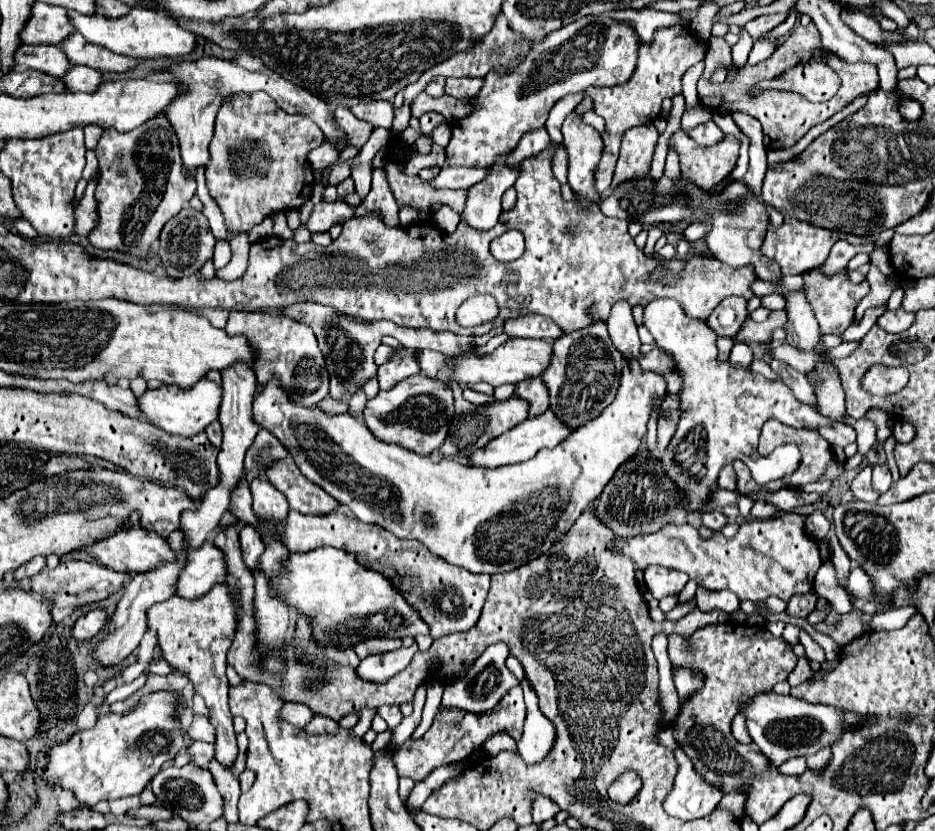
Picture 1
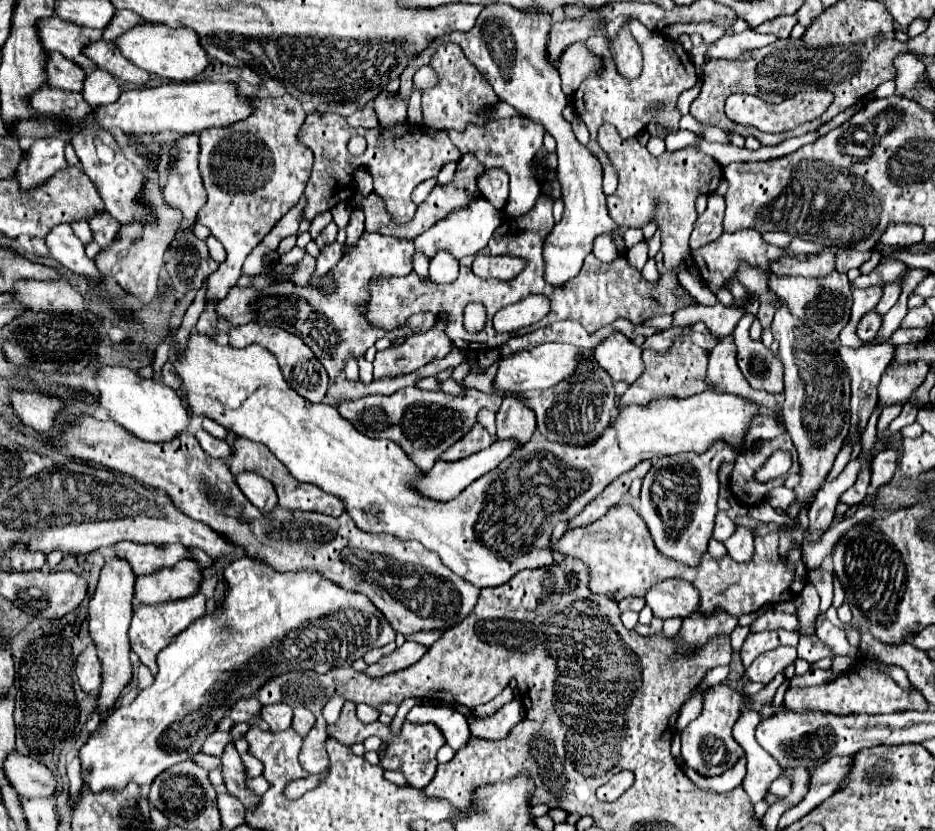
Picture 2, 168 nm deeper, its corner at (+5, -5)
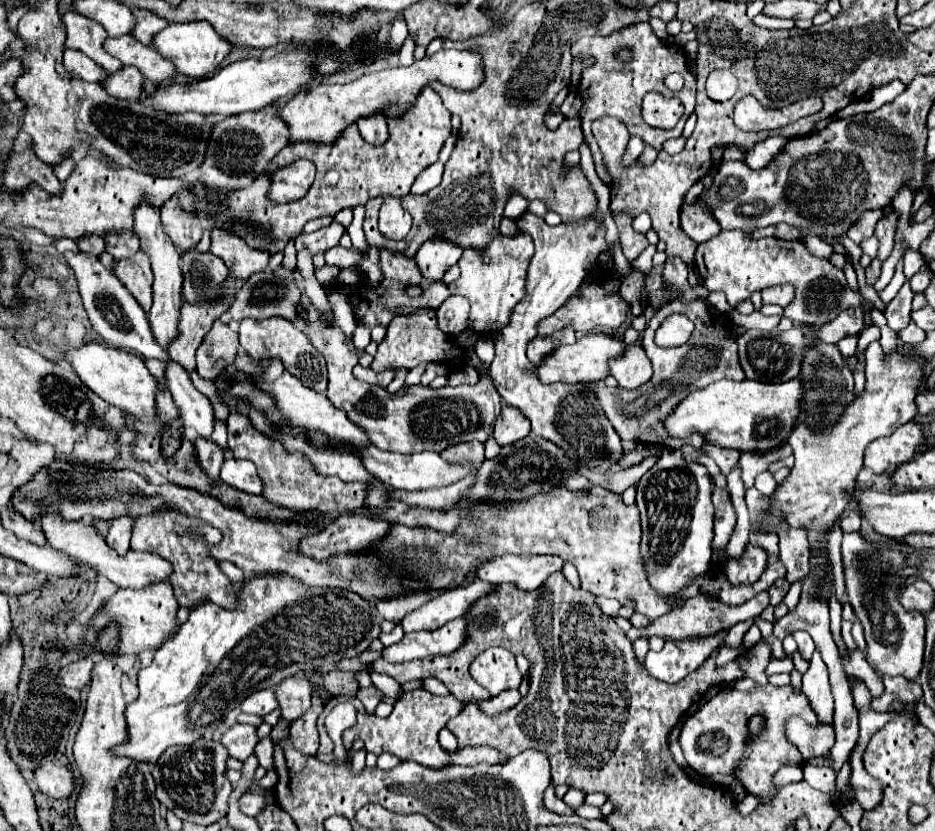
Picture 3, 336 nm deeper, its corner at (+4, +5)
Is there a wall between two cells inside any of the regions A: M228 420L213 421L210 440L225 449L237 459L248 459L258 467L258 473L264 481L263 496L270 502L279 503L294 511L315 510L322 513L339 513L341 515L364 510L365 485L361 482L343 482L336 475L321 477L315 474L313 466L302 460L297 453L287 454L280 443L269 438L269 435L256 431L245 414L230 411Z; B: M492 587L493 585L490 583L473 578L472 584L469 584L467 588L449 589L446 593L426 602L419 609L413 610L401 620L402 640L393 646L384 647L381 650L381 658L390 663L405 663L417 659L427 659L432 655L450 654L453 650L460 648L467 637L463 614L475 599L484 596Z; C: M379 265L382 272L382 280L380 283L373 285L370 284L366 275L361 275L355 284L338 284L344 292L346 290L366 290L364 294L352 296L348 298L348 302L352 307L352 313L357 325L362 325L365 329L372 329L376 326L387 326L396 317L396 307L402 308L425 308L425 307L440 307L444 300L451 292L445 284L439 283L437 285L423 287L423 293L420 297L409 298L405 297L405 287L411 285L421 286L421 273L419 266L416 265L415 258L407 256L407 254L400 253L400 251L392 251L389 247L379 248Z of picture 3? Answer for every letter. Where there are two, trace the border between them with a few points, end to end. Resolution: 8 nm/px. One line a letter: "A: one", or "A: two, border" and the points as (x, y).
A: two, border (226, 421), (226, 435), (226, 449)
B: two, border (462, 617), (458, 616), (450, 619), (441, 626), (430, 630), (422, 629), (403, 633)
C: one

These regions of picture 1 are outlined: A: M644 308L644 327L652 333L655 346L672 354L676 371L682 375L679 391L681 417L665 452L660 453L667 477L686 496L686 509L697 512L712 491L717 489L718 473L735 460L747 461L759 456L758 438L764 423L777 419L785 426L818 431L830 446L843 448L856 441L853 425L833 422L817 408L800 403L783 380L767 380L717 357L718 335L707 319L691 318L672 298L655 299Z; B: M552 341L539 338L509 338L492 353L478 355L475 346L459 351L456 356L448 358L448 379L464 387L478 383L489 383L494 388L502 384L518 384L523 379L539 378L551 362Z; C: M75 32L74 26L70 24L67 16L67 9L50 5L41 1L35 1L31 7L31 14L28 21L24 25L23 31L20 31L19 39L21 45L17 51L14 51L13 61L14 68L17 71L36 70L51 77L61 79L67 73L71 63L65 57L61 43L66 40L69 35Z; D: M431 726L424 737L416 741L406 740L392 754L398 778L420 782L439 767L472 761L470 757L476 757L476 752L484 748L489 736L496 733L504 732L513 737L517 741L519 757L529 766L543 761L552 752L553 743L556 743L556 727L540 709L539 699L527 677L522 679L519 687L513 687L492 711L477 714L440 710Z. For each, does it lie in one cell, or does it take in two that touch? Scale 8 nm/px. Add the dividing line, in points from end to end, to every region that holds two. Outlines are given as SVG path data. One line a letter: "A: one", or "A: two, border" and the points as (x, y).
A: one
B: one
C: two, border (21, 44), (55, 44), (60, 46)
D: two, border (519, 685), (525, 705), (525, 720), (519, 741)

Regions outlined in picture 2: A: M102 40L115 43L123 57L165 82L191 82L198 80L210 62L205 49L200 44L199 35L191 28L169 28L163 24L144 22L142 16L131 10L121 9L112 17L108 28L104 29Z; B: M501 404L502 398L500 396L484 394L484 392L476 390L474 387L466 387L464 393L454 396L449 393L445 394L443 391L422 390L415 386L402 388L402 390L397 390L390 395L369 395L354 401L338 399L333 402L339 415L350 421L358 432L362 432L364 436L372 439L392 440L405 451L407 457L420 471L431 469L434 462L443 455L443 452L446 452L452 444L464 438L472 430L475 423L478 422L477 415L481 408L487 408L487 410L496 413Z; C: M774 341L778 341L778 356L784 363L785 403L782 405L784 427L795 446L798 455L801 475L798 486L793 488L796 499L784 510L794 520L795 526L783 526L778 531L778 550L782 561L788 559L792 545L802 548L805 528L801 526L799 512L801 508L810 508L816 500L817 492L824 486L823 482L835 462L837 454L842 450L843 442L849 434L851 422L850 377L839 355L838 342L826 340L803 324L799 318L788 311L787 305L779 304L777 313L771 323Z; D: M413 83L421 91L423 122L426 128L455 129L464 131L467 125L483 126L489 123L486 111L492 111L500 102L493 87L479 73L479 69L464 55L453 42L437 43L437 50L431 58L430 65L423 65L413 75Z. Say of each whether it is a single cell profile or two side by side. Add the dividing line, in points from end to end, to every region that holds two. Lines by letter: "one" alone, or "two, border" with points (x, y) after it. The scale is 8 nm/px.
A: two, border (144, 22), (138, 23), (125, 31), (115, 42)
B: one
C: one
D: two, border (430, 65), (437, 81), (433, 87), (423, 91)

